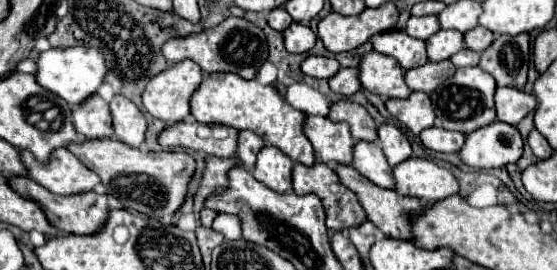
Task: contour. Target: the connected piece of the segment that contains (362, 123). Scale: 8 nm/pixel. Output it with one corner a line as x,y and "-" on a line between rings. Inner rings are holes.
339,101
331,105
329,119
339,123
345,121
351,127
355,141
377,141
377,127
365,107
353,101

